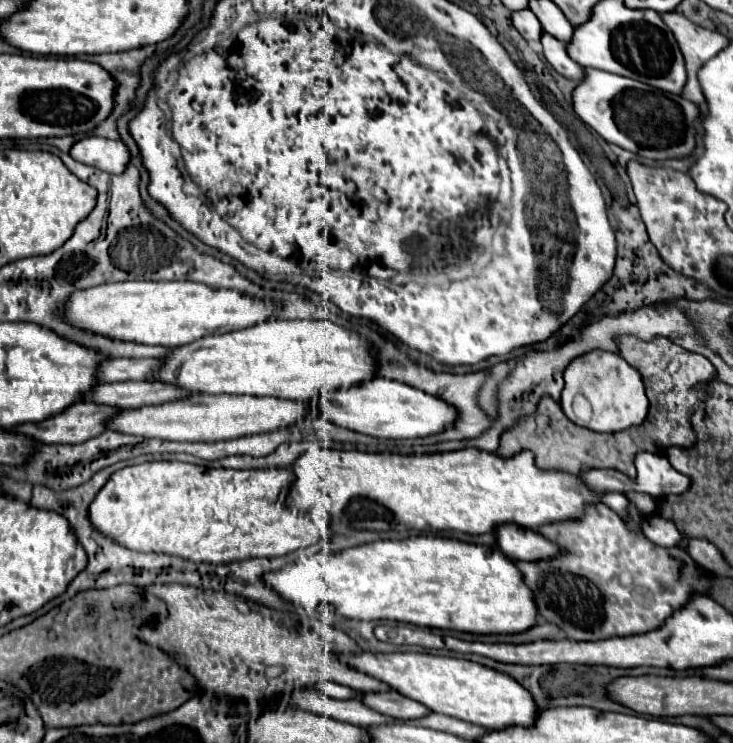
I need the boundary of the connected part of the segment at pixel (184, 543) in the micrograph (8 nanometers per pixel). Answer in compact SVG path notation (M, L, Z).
M146 462L112 474L108 484L90 504L90 520L98 532L108 534L130 550L164 552L192 562L226 564L248 558L286 556L298 548L332 538L330 518L304 516L284 504L292 482L292 468L220 470L186 462Z

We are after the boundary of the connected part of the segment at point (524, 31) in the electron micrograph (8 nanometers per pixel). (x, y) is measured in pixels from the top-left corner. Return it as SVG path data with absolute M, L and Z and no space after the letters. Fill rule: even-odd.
M528 8L512 12L512 22L514 22L516 30L522 34L524 40L528 40L528 42L538 42L540 40L542 26L540 26L538 18Z

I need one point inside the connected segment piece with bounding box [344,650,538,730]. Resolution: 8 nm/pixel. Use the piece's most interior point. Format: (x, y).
(462, 689)

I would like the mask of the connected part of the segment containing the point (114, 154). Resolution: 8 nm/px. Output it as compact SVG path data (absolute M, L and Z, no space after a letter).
M98 136L78 140L70 148L70 156L82 164L100 168L108 174L122 174L130 160L128 148L120 140L108 140Z

